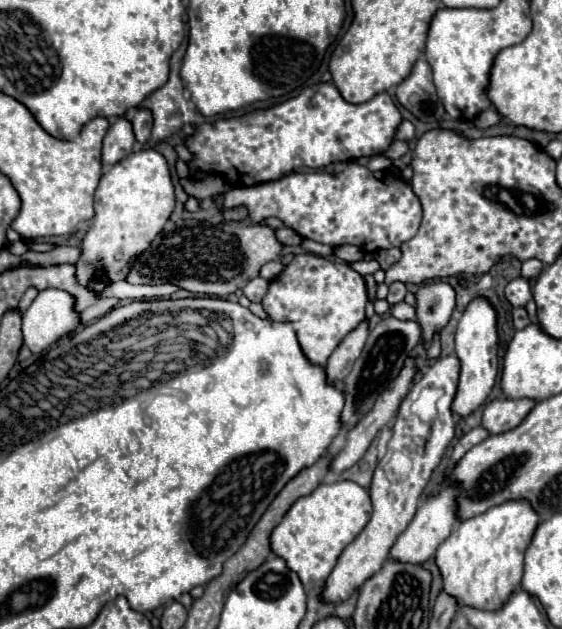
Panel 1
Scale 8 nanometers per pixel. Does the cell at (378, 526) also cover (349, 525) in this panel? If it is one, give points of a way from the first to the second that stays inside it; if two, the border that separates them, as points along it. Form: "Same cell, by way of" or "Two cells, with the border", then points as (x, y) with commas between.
Two cells, with the border (324, 584), (331, 571), (335, 568), (343, 549), (359, 535), (371, 518), (373, 506), (369, 488)

